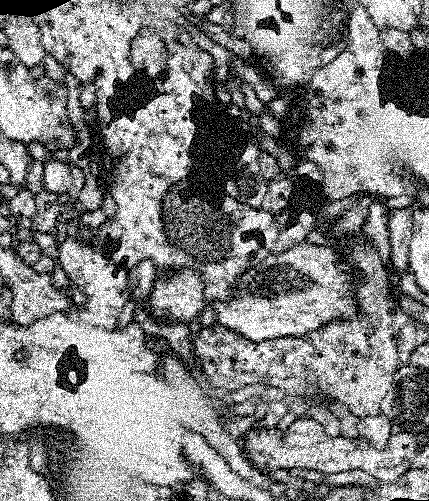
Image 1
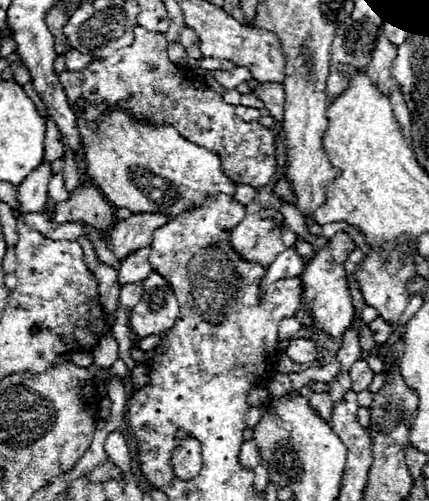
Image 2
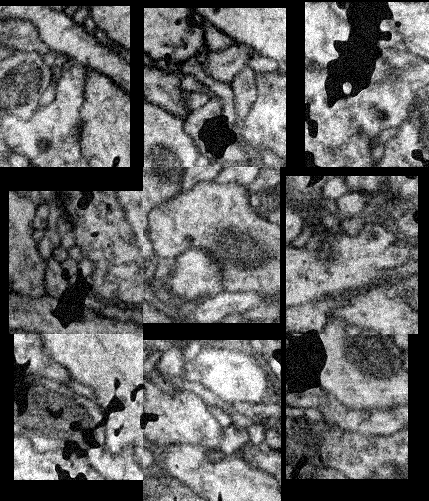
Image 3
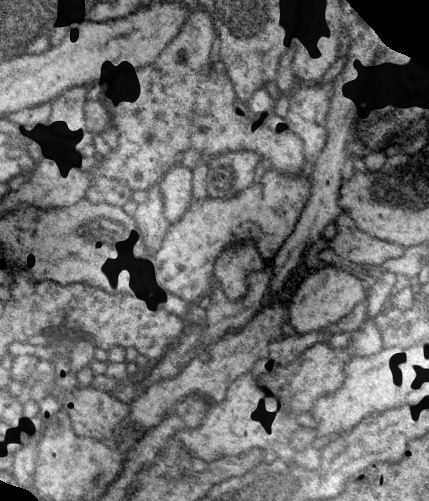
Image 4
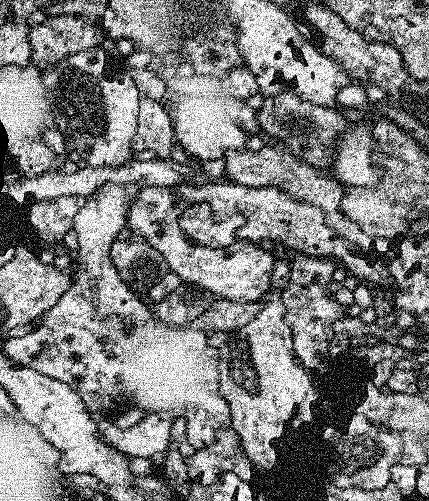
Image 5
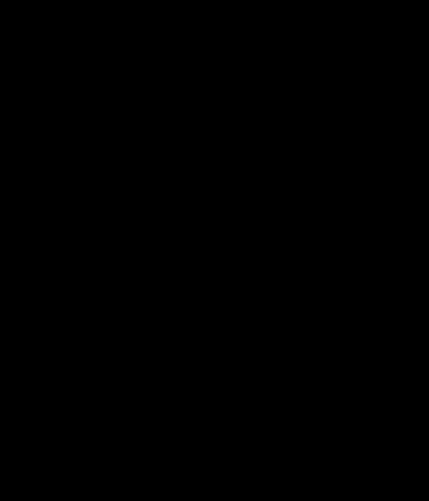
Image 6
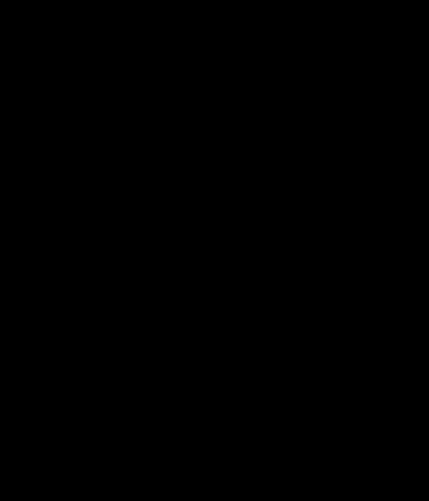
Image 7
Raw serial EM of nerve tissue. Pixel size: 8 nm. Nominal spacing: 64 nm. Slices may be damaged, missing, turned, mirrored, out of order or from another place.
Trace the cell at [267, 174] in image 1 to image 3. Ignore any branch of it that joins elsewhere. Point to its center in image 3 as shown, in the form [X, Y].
[268, 178]

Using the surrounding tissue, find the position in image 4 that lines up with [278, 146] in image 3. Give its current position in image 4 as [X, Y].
[162, 133]

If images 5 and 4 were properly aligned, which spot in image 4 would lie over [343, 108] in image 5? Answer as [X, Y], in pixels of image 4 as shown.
[294, 425]

